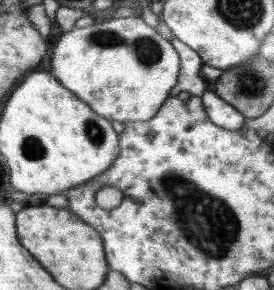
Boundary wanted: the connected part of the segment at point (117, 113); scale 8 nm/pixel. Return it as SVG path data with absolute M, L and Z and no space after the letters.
M122 17L112 18L109 21L102 23L82 22L78 24L72 31L63 33L58 39L58 42L54 44L54 51L50 59L50 72L54 77L64 86L69 89L78 99L86 102L90 109L94 110L94 113L100 115L100 117L120 121L120 123L126 123L130 121L148 121L154 117L154 114L160 109L160 106L166 101L169 96L170 90L177 84L180 71L180 58L176 48L171 44L171 41L166 40L158 33L156 28L152 28L147 25L142 17Z

